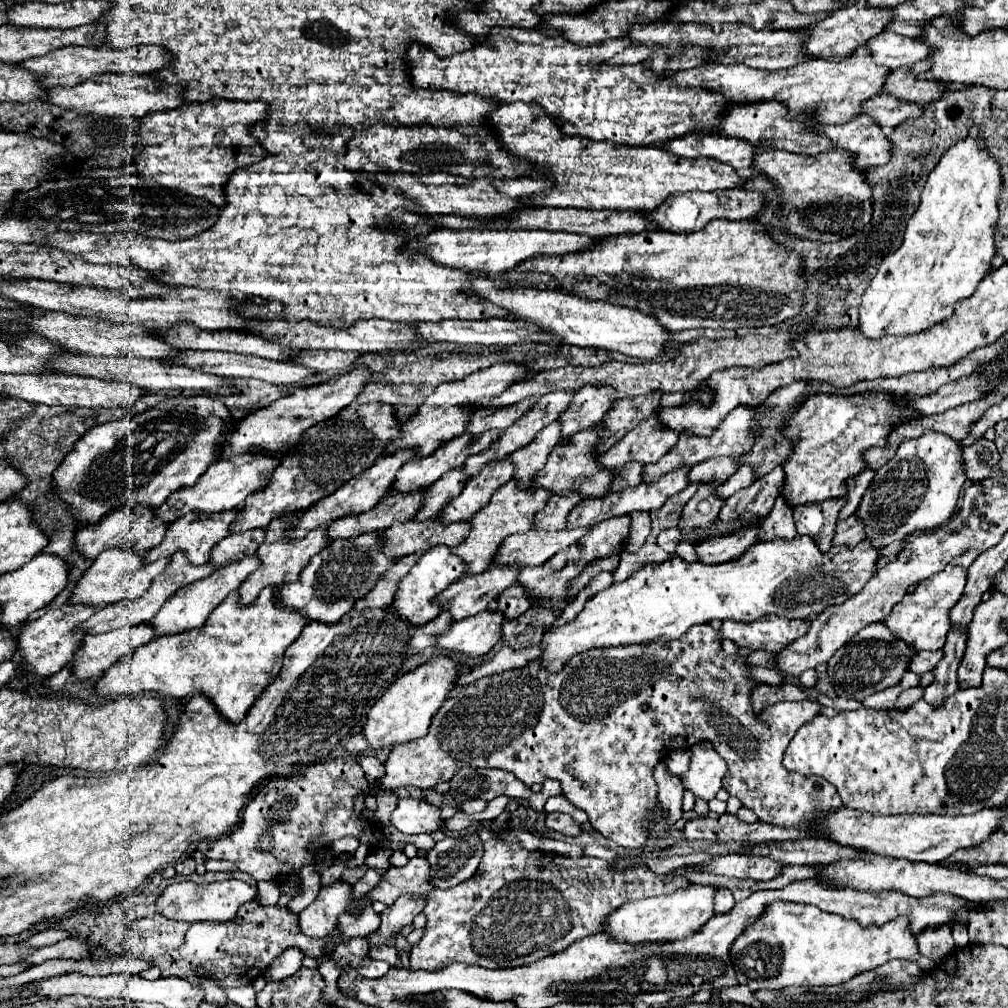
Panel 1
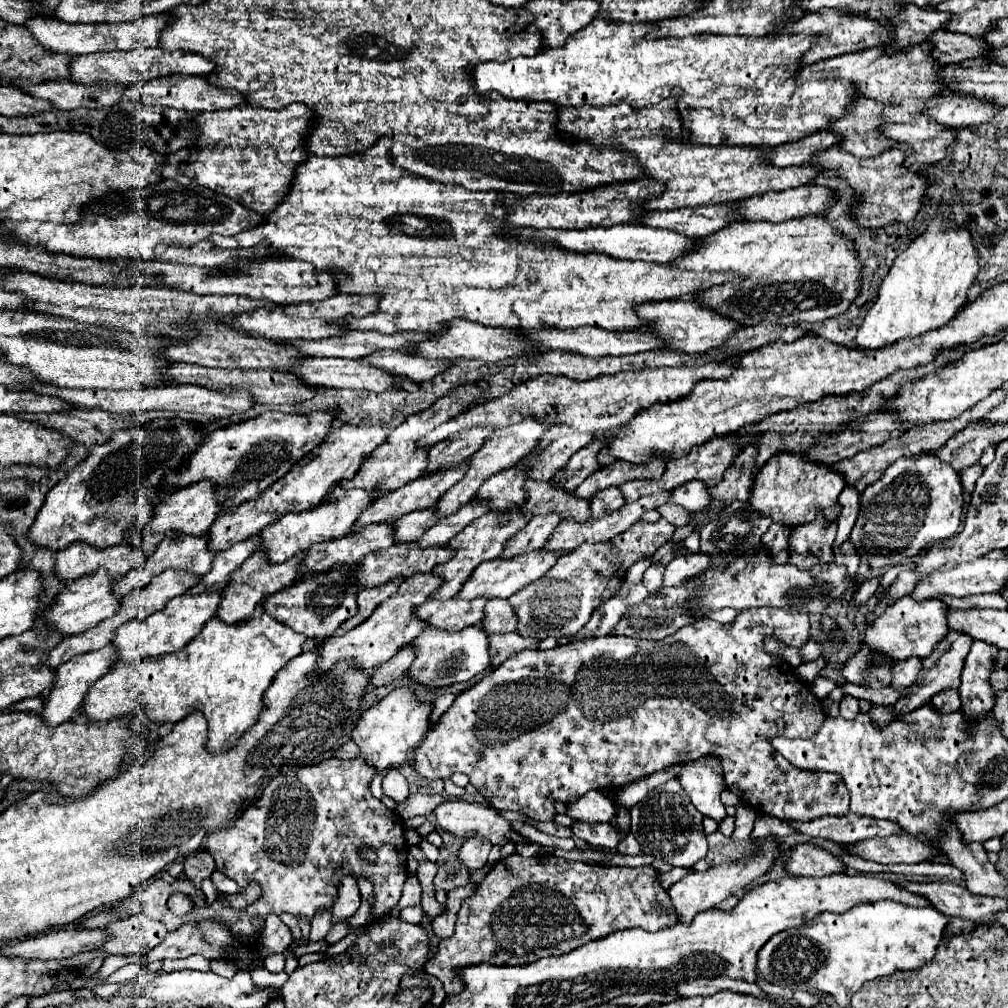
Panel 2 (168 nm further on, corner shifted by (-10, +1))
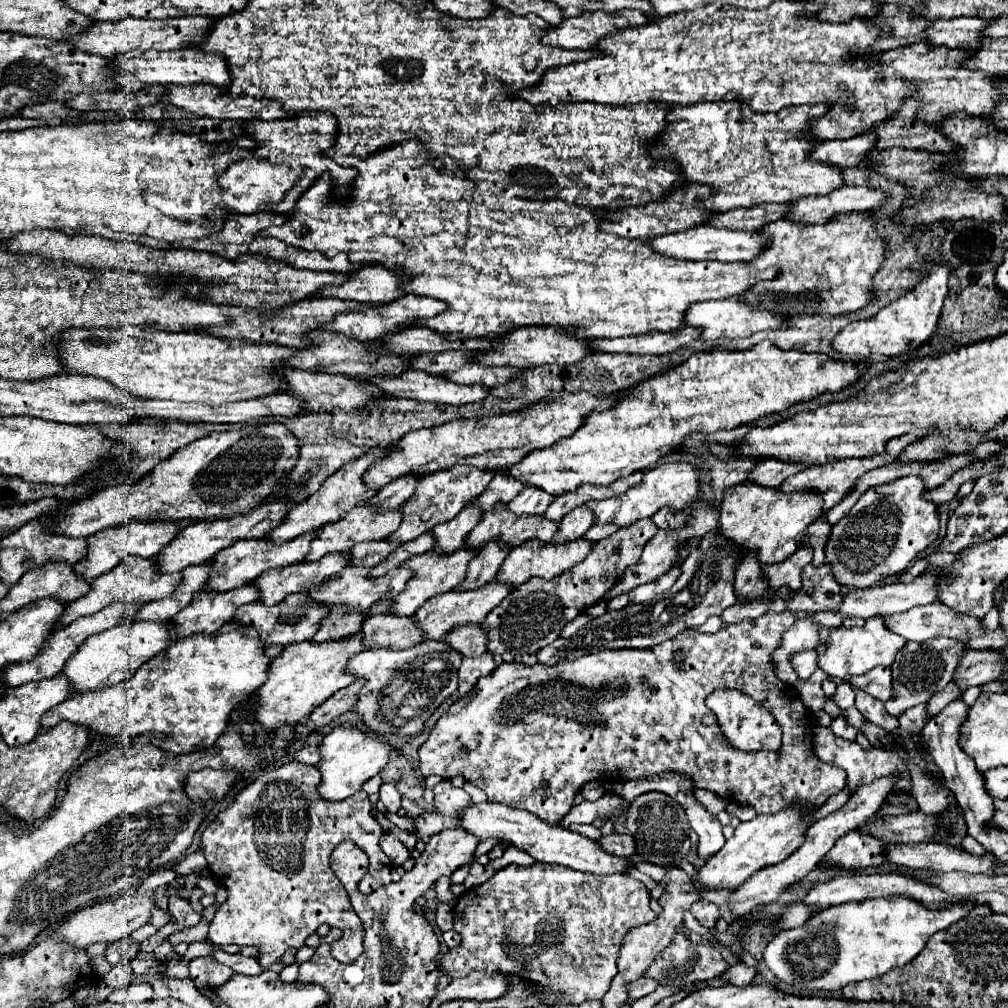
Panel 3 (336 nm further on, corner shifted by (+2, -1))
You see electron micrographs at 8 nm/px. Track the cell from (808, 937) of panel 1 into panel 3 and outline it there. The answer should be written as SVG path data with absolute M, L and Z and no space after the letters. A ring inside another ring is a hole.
M906 895L840 903L808 919L804 927L778 933L774 941L768 943L764 961L782 983L794 989L794 993L838 991L846 983L874 979L894 967L910 963L934 933L966 917L974 905L976 899L972 897L934 911Z

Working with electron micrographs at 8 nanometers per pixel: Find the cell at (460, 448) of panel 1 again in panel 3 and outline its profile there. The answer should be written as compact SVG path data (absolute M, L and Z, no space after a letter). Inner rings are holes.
M366 505L354 507L346 515L340 515L340 519L336 523L328 523L328 525L324 525L316 533L316 537L312 539L312 545L310 545L310 553L304 557L304 561L322 559L328 553L346 553L348 549L352 549L356 543L362 543L362 541L378 541L378 539L384 539L392 531L396 531L398 525L400 525L400 509L376 513L376 511L372 511L370 505L368 507Z

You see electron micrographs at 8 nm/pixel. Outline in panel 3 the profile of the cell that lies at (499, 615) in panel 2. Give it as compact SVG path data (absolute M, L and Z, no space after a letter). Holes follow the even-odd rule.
M464 625L464 627L456 627L452 629L444 641L460 651L460 655L464 657L476 657L476 655L482 655L486 651L486 633L482 631L480 625Z

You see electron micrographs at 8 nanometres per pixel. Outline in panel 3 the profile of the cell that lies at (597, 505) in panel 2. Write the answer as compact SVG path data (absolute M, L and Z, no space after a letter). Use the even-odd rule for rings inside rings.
M582 505L560 521L560 531L556 531L558 535L552 537L552 543L566 543L572 539L580 539L590 527L592 527L592 513L586 505Z

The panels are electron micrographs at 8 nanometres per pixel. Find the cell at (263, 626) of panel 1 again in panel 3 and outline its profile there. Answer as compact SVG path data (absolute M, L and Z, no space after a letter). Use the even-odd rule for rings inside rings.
M234 627L218 635L192 635L188 639L172 643L168 647L168 653L160 651L160 655L144 663L132 675L132 679L94 693L70 697L64 703L52 707L44 713L42 729L56 727L60 721L72 721L86 725L90 731L96 731L104 737L136 737L146 733L162 733L166 741L160 741L160 747L174 755L208 749L228 727L230 713L266 681L268 665L270 657L264 655L264 643L252 627Z

